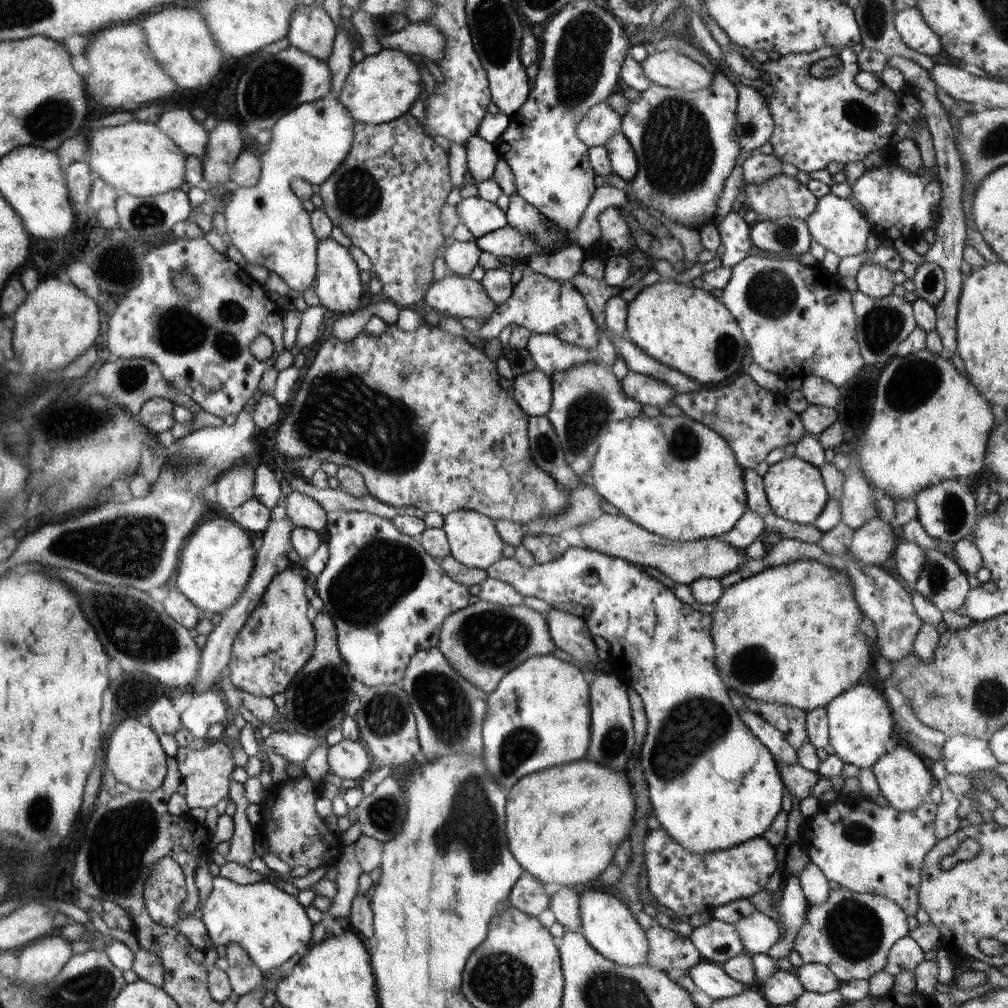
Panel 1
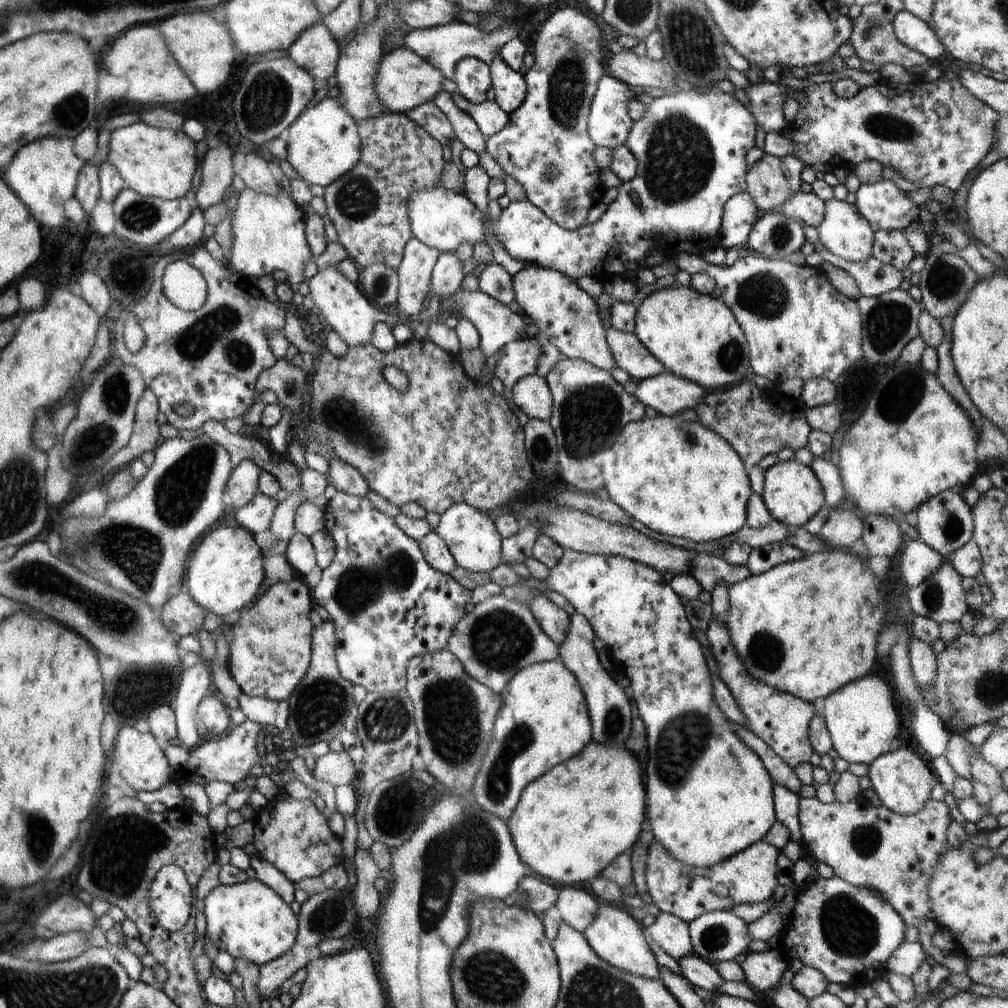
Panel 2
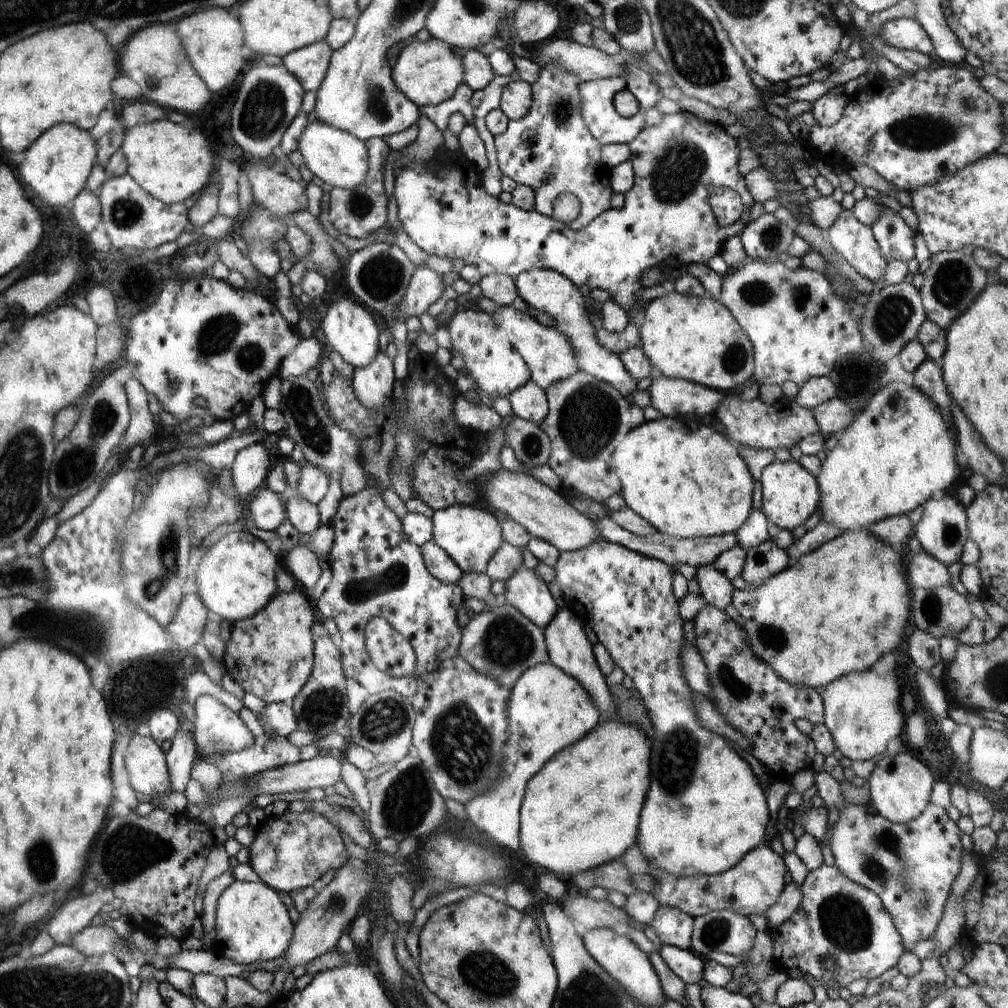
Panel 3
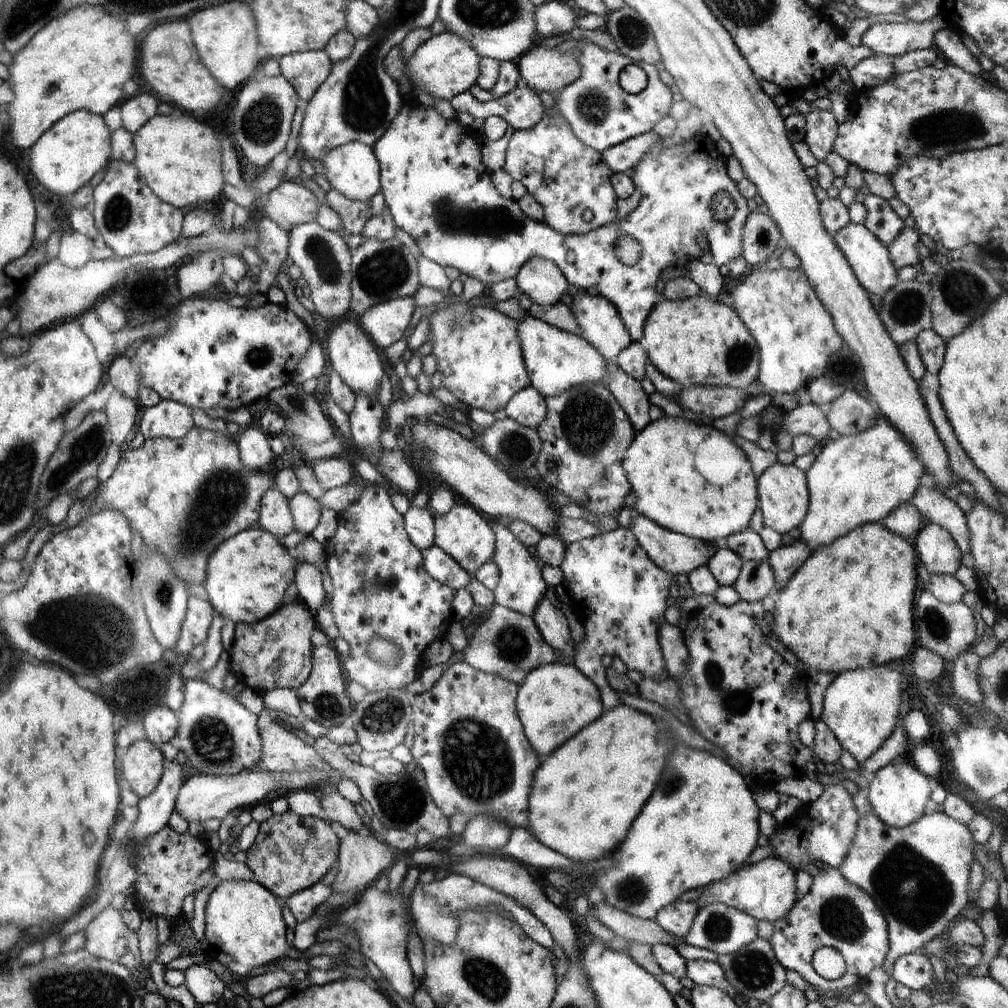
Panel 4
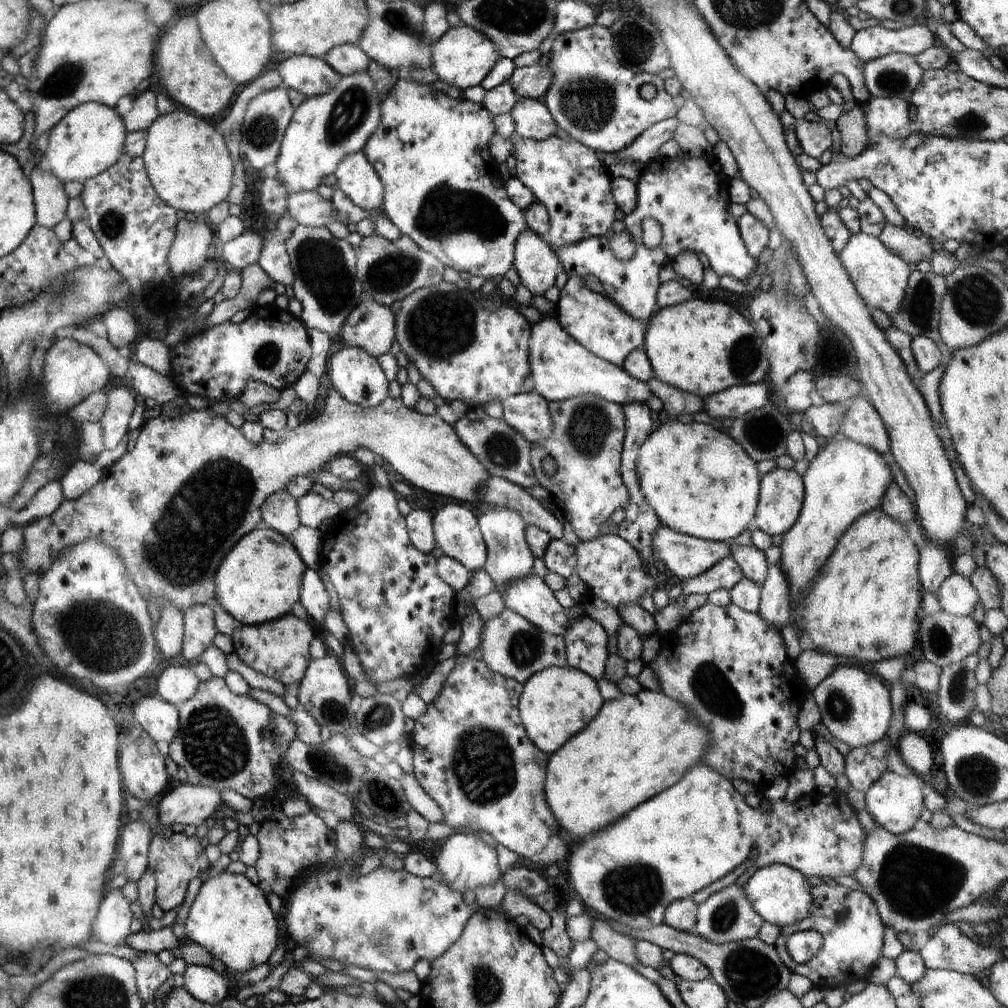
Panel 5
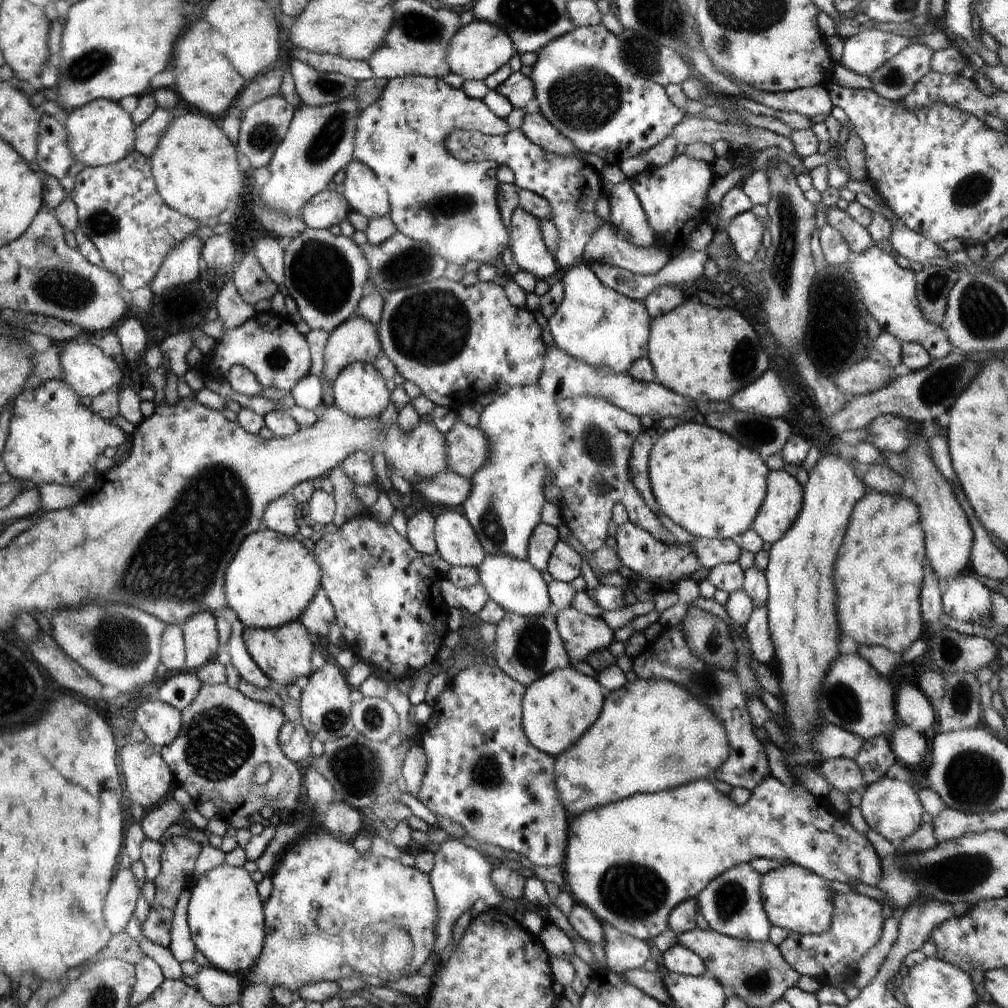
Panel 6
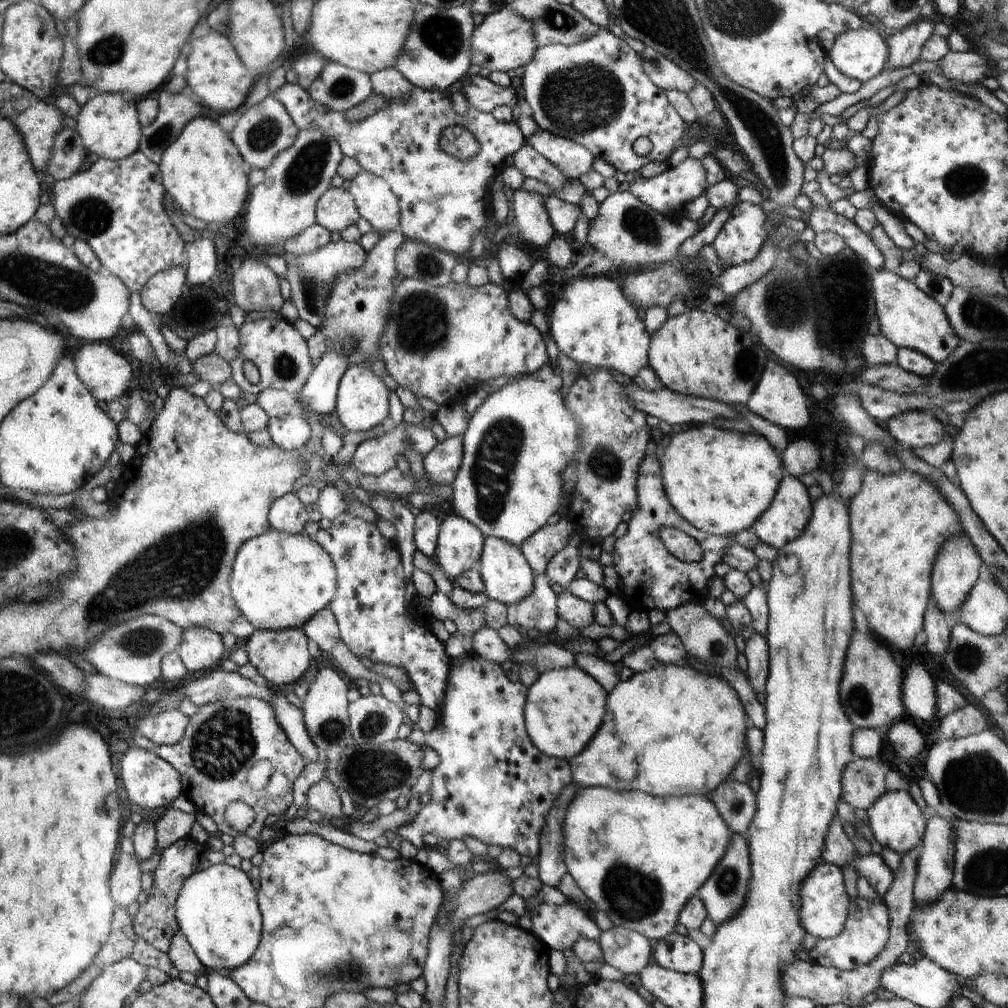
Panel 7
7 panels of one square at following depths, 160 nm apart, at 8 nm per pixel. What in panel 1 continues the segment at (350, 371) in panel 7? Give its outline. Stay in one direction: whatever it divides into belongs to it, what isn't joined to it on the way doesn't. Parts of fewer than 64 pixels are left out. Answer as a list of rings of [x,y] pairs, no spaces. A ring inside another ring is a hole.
[[[332,237],[319,241],[315,276],[316,288],[314,288],[319,298],[319,304],[330,312],[343,314],[343,316],[354,314],[362,309],[362,290],[365,285],[360,281],[359,272],[345,246],[342,246]]]

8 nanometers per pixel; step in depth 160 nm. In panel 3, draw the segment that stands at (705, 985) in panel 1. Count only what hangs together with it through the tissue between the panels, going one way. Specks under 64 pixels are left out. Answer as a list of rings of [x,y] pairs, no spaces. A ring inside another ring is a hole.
[[[661,946],[659,956],[684,984],[704,983],[704,959],[691,949]]]

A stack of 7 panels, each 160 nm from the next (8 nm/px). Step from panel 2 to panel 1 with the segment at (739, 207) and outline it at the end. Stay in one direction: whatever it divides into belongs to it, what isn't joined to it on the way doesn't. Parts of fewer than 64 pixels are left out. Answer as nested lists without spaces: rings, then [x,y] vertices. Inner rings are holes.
[[[730,211],[716,228],[725,248],[721,264],[732,268],[747,257],[752,246],[750,218],[746,213]]]

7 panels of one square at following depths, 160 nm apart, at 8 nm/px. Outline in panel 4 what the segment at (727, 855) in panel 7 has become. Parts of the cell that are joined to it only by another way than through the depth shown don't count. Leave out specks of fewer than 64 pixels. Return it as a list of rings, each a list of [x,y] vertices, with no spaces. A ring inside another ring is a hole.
[[[714,903],[698,909],[685,943],[706,948],[718,955],[727,955],[750,944],[757,937],[757,922],[753,916],[724,903]]]

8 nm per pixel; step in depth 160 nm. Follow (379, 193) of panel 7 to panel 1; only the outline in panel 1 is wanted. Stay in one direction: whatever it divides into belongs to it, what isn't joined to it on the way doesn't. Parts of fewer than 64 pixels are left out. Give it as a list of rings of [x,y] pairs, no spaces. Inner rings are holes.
[[[332,94],[314,102],[302,103],[280,117],[271,128],[271,142],[260,158],[261,179],[257,186],[240,187],[217,202],[227,222],[227,235],[247,264],[268,268],[270,273],[280,276],[289,288],[297,290],[301,295],[312,286],[317,273],[319,240],[314,236],[310,215],[291,191],[290,181],[292,178],[300,178],[312,186],[320,186],[327,181],[350,152],[355,124],[346,107]]]

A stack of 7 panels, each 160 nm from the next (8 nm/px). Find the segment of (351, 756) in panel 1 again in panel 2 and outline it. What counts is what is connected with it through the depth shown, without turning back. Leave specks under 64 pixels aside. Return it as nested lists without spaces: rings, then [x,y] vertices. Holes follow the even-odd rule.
[[[330,751],[315,760],[311,775],[316,780],[330,782],[334,787],[337,787],[338,785],[352,784],[354,780],[358,780],[359,770],[345,752]]]

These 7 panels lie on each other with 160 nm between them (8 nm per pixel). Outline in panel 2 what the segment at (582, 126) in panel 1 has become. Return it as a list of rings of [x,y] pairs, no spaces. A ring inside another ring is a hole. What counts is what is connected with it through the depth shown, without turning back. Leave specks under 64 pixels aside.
[[[604,74],[598,79],[587,120],[589,137],[597,147],[615,149],[617,146],[625,144],[634,122],[628,114],[628,104],[632,99],[636,98],[637,96],[630,91],[625,82],[608,74]]]

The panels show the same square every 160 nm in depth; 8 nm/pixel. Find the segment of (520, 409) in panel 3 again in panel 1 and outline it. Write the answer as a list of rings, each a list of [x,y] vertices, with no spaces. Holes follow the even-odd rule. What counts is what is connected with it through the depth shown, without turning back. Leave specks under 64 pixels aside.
[[[535,368],[512,381],[515,401],[531,417],[545,417],[553,401],[551,378]]]

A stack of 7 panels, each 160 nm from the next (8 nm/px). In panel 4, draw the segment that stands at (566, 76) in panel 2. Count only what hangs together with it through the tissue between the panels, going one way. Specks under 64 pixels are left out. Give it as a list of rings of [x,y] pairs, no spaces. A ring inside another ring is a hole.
[[[557,102],[554,112],[556,114],[552,117],[545,112],[541,121],[527,131],[513,132],[502,169],[509,172],[514,180],[520,180],[532,198],[540,203],[545,223],[556,232],[581,235],[614,223],[617,220],[616,201],[618,198],[611,183],[613,172],[607,164],[604,164],[601,153],[582,144],[582,141],[574,136],[567,120],[560,114]]]

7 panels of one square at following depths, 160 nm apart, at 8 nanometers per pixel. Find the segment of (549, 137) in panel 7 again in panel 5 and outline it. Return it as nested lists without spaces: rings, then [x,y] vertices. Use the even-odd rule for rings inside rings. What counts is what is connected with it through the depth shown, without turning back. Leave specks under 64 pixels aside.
[[[520,99],[510,111],[516,136],[525,140],[544,141],[555,135],[555,120],[547,106],[538,99]]]

